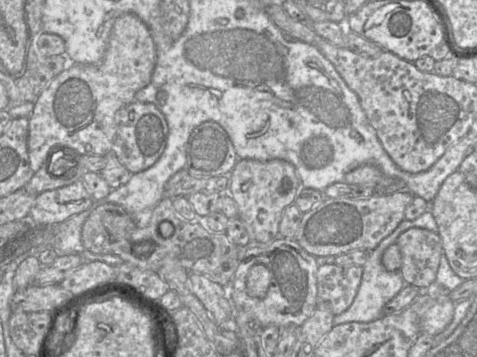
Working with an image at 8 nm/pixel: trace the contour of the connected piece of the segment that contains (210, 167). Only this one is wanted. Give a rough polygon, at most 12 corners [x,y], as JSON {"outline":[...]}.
{"outline":[[214,121],[186,146],[192,177],[229,175],[239,157]]}

